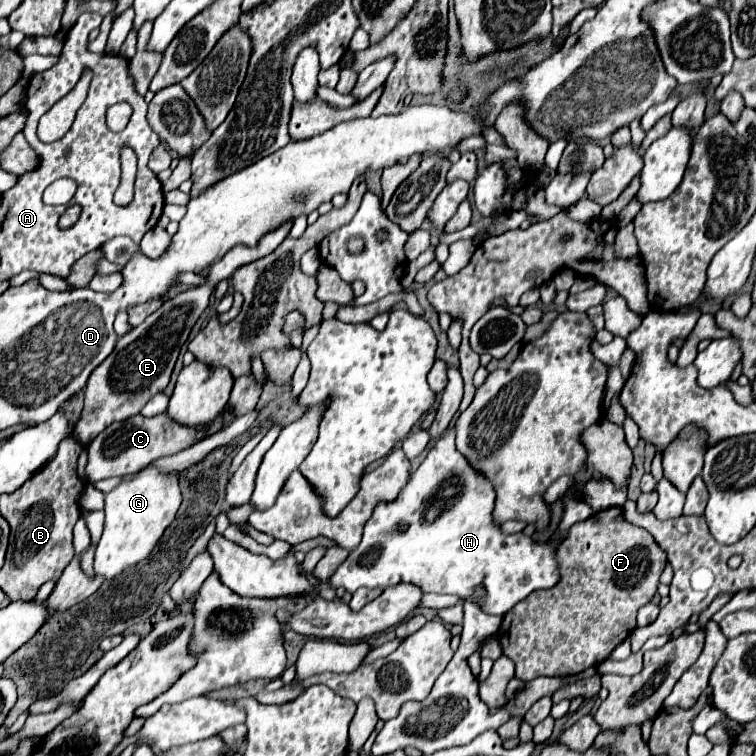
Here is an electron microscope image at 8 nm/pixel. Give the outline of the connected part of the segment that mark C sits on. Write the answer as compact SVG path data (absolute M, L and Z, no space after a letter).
M228 405L224 407L224 411L216 417L216 421L212 421L212 425L208 425L206 429L198 427L186 427L180 425L176 421L172 421L168 417L168 413L160 413L156 417L144 417L144 415L134 415L126 421L120 423L112 423L108 429L104 429L102 433L98 433L98 437L88 445L88 465L86 465L86 477L88 481L100 481L106 477L126 477L126 475L134 475L138 471L142 471L144 467L148 467L152 461L160 459L160 457L168 457L174 453L180 453L192 445L196 445L198 441L218 433L224 429L224 413L228 411Z

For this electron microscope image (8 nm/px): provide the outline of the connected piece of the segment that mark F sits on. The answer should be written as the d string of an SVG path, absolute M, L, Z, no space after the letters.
M604 509L594 517L576 523L570 535L558 547L560 585L544 591L534 591L502 617L496 633L504 647L504 655L514 661L516 677L528 683L536 677L558 677L580 673L596 667L636 629L636 613L656 593L660 573L666 567L666 553L656 545L648 531L628 523L620 509Z

